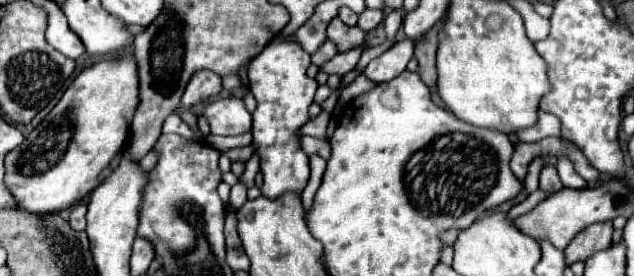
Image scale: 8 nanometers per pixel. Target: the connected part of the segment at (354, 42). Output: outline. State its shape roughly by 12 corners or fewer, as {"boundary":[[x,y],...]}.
{"boundary":[[333,18],[327,38],[337,44],[339,52],[359,46],[365,32],[357,26],[345,26]]}

